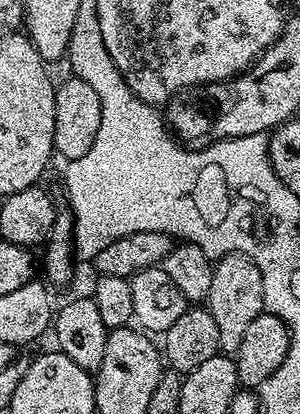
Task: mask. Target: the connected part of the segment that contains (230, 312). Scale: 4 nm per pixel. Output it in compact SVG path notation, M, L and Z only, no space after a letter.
M233 255L219 258L212 267L210 295L206 307L210 315L214 315L214 323L218 326L220 353L235 355L242 343L244 332L250 327L250 322L265 312L262 271L258 271L258 267L248 257Z

